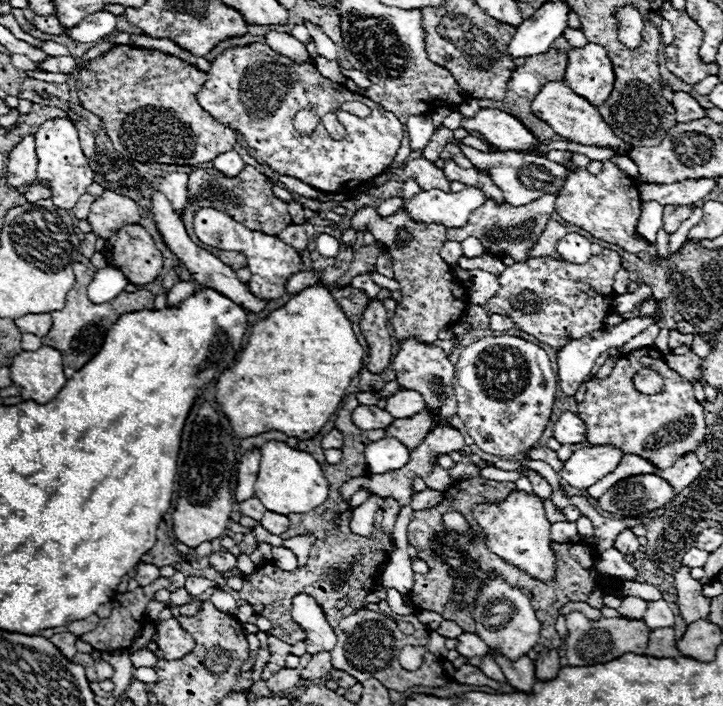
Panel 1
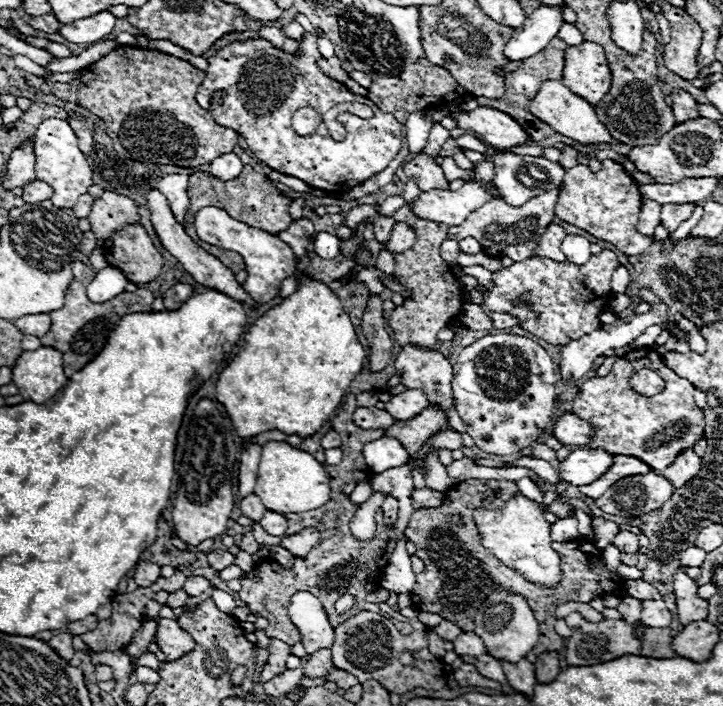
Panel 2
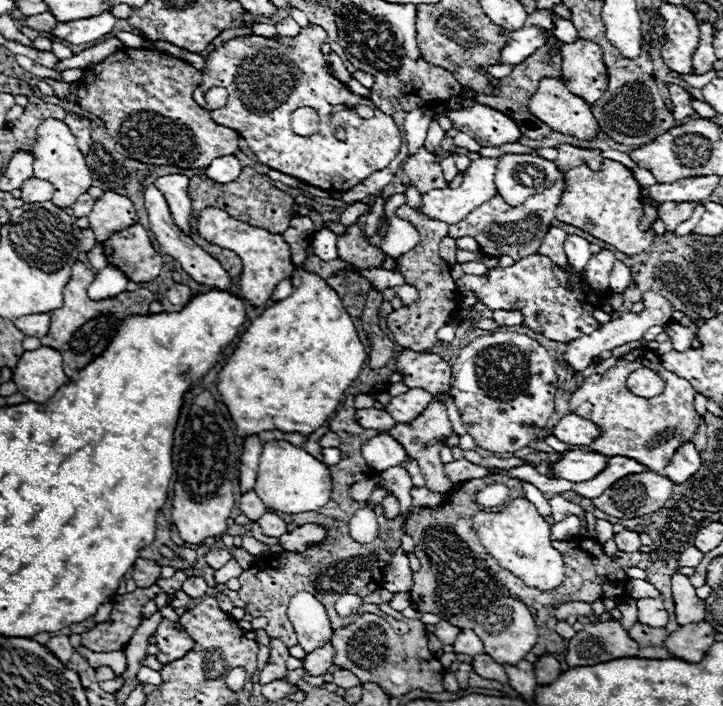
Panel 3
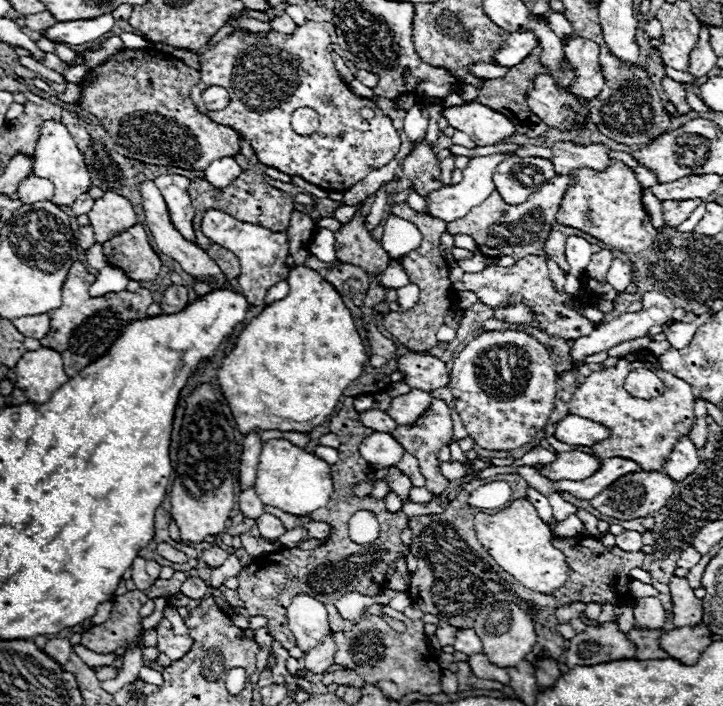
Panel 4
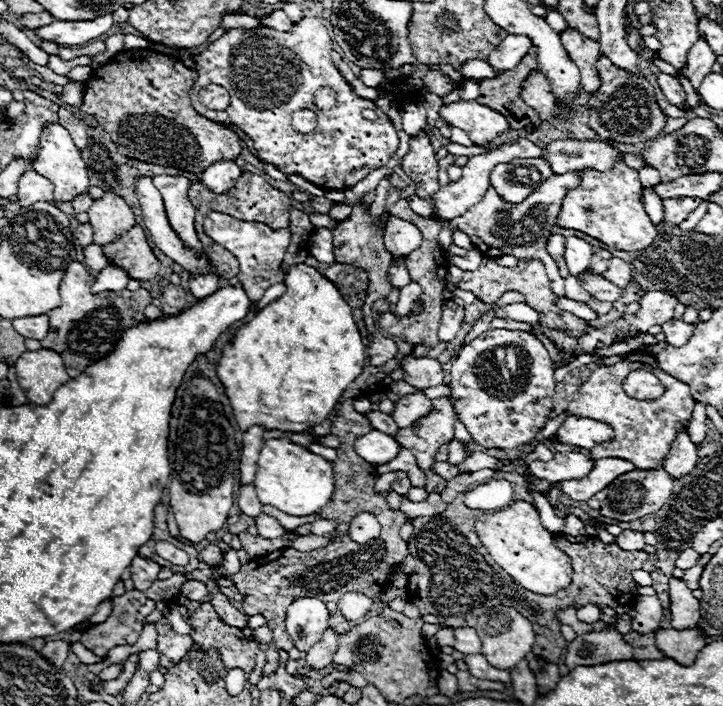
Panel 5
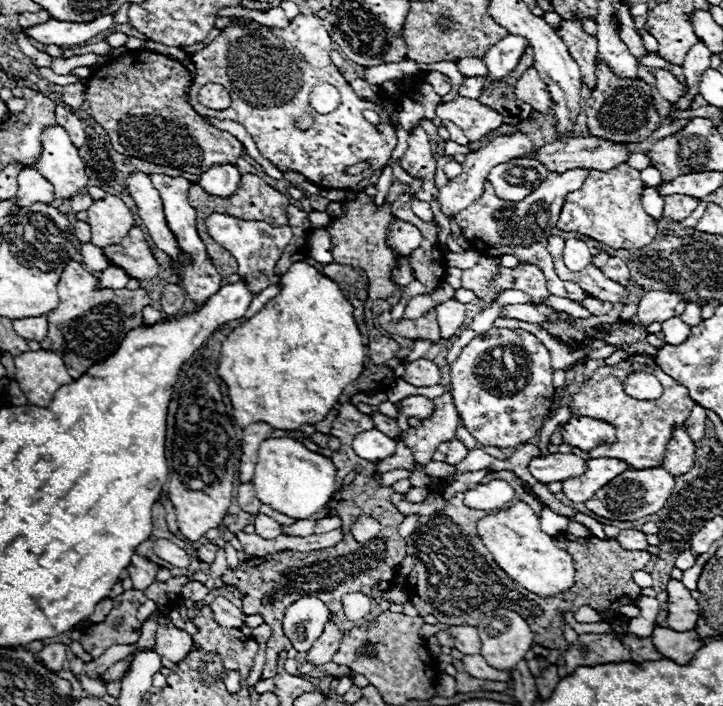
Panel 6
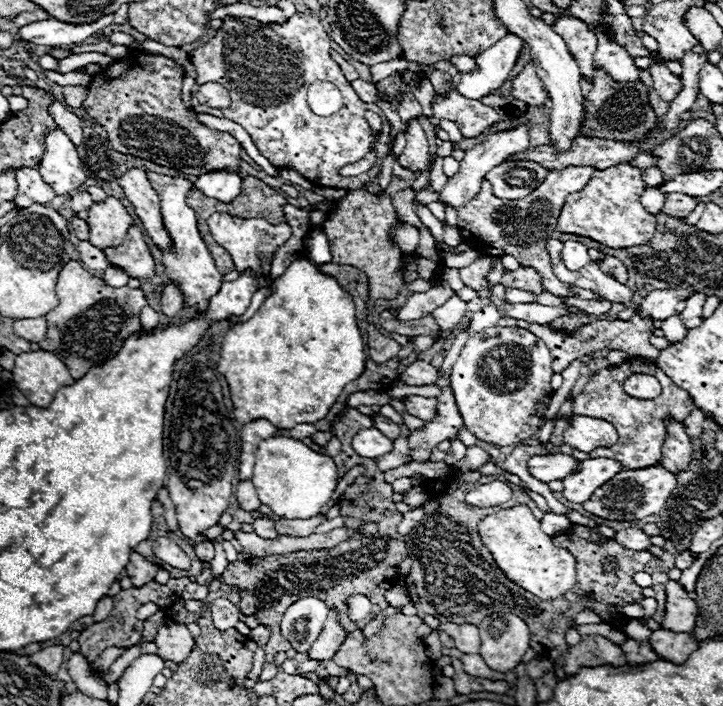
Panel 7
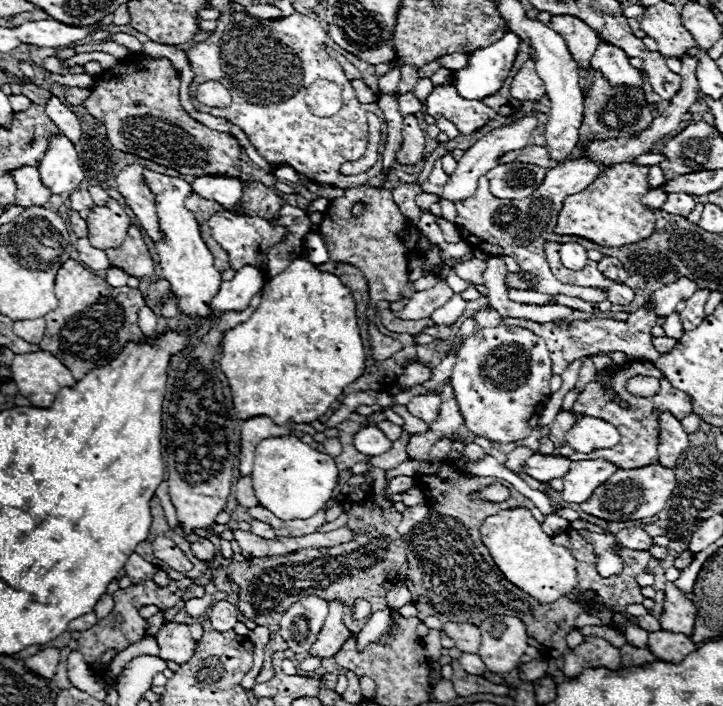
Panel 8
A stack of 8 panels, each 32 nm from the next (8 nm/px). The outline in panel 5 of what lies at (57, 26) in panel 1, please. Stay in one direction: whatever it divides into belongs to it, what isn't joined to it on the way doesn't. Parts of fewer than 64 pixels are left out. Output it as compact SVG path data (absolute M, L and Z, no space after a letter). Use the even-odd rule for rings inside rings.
M46 10L40 12L40 14L24 14L20 18L20 26L26 26L30 30L36 30L36 28L46 26L46 24L52 24L52 22L54 22L54 18Z

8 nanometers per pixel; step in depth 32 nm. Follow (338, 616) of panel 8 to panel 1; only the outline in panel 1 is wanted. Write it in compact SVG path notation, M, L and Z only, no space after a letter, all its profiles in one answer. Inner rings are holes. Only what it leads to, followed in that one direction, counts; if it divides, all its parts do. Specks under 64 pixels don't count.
M322 652L322 654L314 654L312 660L308 662L308 666L302 670L302 680L318 680L328 676L332 670L332 662L330 662L330 652Z

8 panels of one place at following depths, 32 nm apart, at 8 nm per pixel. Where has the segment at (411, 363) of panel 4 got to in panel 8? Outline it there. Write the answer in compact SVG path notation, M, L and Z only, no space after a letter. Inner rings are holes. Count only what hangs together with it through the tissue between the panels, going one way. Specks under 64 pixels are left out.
M414 362L404 368L404 372L398 376L400 386L416 386L422 382L428 382L432 378L432 368L422 362Z

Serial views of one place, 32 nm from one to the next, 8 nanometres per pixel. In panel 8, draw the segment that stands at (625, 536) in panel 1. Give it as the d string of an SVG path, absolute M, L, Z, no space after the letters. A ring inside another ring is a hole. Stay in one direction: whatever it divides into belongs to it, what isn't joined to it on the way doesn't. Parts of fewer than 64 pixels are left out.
M634 526L634 528L624 528L616 534L616 542L622 548L630 548L630 550L648 550L652 546L652 536L648 536L642 528Z

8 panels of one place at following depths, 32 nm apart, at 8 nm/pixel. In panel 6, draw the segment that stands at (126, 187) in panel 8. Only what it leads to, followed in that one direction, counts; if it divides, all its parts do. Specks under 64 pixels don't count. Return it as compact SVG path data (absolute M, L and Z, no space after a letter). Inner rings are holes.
M142 172L132 174L128 178L128 190L130 190L130 194L134 196L134 200L138 204L138 216L142 218L144 228L150 234L150 238L154 240L156 248L160 248L162 252L166 252L174 260L188 262L188 256L184 256L180 252L178 240L166 224L162 198L160 198L158 190L152 186L150 176L146 176Z

